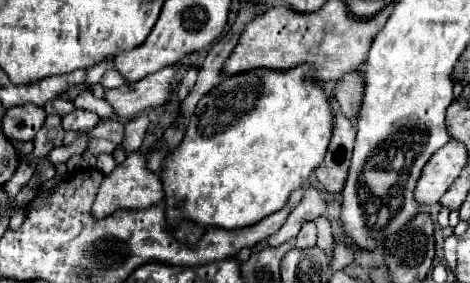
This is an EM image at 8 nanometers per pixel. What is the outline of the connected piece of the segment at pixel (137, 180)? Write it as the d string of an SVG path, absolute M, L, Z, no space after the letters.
M134 152L120 166L116 166L110 174L104 176L92 206L92 216L96 220L102 220L114 214L116 210L142 210L152 206L154 202L160 202L162 198L164 198L164 192L162 192L160 178L146 168L146 156L140 152Z

